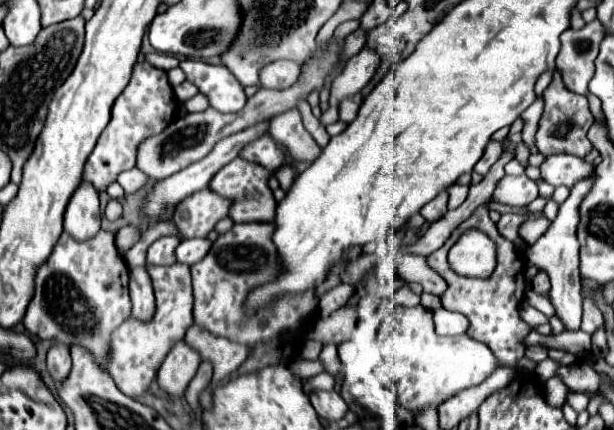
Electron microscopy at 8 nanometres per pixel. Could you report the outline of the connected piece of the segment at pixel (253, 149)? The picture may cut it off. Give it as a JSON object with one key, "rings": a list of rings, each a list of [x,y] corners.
{"rings":[[[269,133],[247,143],[239,155],[247,161],[263,165],[271,173],[275,173],[287,161],[287,153],[283,151],[283,147],[277,141],[273,141]]]}

